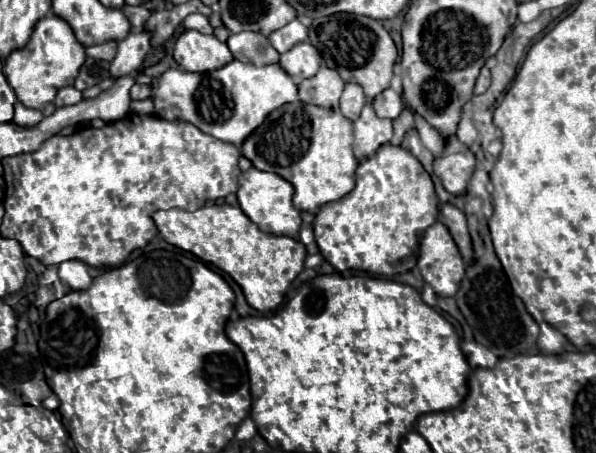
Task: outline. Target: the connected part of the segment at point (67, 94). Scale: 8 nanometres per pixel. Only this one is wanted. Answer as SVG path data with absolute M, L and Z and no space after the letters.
M62 87L54 99L56 107L66 107L66 105L76 105L82 101L82 93L76 91L76 87Z

